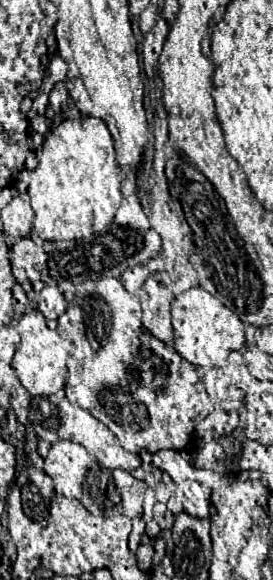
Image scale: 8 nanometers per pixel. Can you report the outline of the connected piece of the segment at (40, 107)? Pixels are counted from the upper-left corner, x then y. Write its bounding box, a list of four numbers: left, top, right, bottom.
[27,92,48,118]

